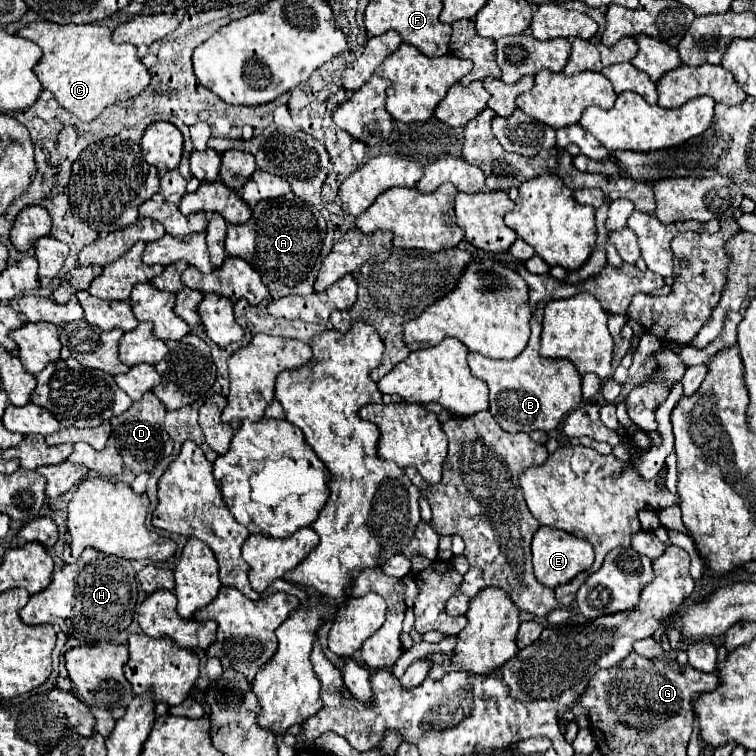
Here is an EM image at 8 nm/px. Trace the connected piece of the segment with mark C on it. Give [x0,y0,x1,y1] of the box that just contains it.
[18,22,150,122]

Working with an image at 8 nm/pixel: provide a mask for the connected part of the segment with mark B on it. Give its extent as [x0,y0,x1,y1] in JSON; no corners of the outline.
[468,302,582,434]

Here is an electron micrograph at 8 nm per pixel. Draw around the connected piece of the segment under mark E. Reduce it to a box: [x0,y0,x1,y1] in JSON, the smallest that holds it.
[532,526,594,588]

